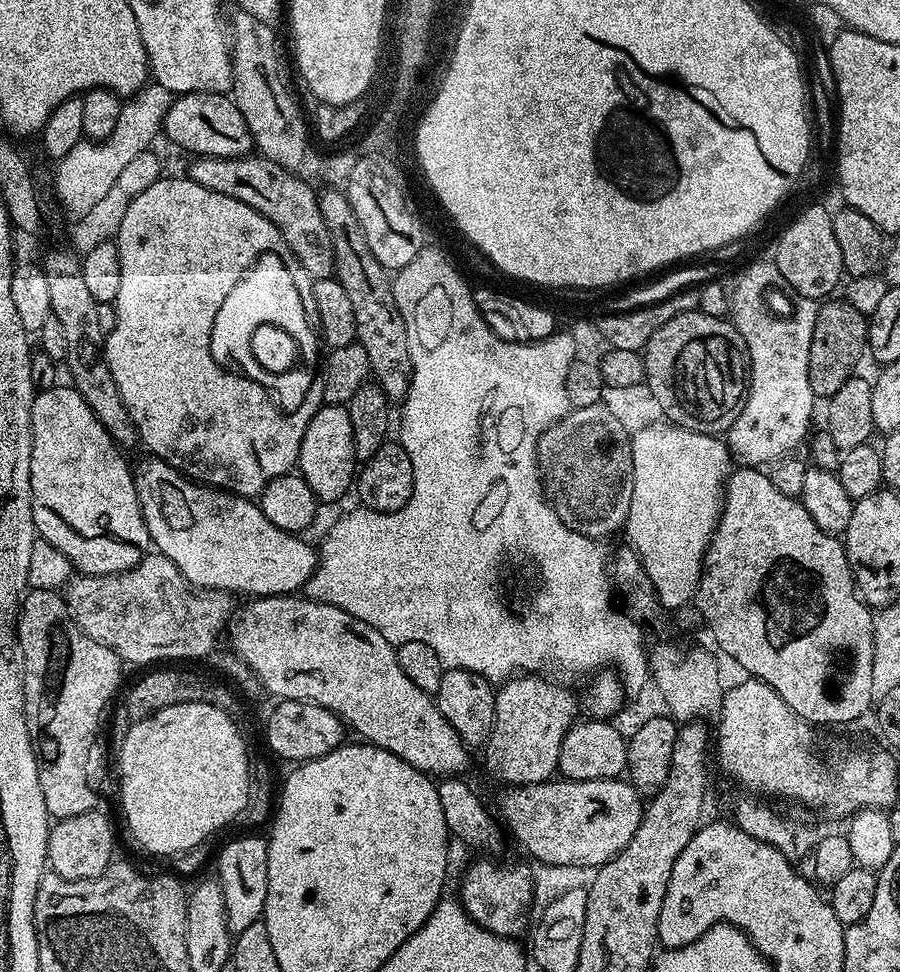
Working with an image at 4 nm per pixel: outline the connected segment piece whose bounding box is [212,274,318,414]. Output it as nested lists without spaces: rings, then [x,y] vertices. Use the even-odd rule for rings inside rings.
[[[245,275],[243,281],[237,284],[236,290],[228,295],[227,308],[216,317],[212,327],[212,339],[219,345],[218,352],[221,357],[223,357],[222,355],[232,356],[233,362],[236,363],[234,368],[237,373],[246,375],[254,382],[264,385],[269,393],[274,394],[279,407],[285,413],[291,414],[301,407],[300,400],[307,398],[308,391],[312,388],[312,380],[308,376],[295,376],[296,372],[292,370],[278,374],[266,371],[252,357],[251,334],[258,329],[258,326],[269,324],[280,327],[296,340],[299,355],[306,358],[311,354],[316,340],[318,344],[318,332],[310,319],[309,309],[298,294],[298,286],[294,286],[294,282],[290,278],[285,278],[283,275],[281,275],[282,277],[252,275]]]

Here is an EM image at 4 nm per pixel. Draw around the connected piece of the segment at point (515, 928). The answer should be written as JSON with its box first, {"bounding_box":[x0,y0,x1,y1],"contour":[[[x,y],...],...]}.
{"bounding_box":[458,858,532,938],"contour":[[[488,858],[476,860],[464,872],[464,881],[460,884],[458,899],[464,912],[478,926],[490,930],[499,936],[520,938],[529,927],[528,911],[532,908],[532,872],[524,864],[513,868],[499,868],[491,864]]]}

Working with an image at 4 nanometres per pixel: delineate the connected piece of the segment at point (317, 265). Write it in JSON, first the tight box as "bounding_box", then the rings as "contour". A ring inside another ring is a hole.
{"bounding_box":[186,154,335,280],"contour":[[[259,154],[235,156],[233,160],[201,156],[193,161],[186,172],[187,179],[198,182],[198,186],[206,186],[206,190],[238,198],[238,202],[246,202],[246,206],[258,210],[258,214],[262,214],[280,231],[286,246],[312,280],[321,280],[335,273],[334,246],[330,242],[326,222],[322,222],[318,192],[311,188],[313,185],[307,179],[265,160]]]}

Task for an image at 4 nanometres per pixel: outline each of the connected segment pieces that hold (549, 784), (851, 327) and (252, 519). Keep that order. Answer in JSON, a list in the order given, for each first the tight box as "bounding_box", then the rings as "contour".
[{"bounding_box":[499,778,646,870],"contour":[[[553,778],[551,780],[543,780],[542,782],[538,782],[537,784],[517,784],[515,786],[508,786],[503,789],[504,793],[500,796],[500,812],[499,815],[502,817],[504,815],[503,823],[506,825],[508,823],[508,828],[510,831],[512,831],[512,836],[514,839],[517,840],[518,843],[521,844],[522,847],[525,848],[526,851],[529,852],[530,855],[533,856],[534,859],[537,860],[540,864],[549,864],[552,868],[589,868],[589,870],[595,870],[603,866],[606,862],[610,862],[612,859],[617,856],[622,849],[626,846],[626,842],[630,842],[630,838],[634,838],[634,830],[638,830],[638,826],[640,825],[641,818],[644,817],[644,810],[646,807],[645,801],[642,799],[639,792],[636,791],[636,787],[633,786],[632,783],[630,783],[627,779],[624,778],[617,778],[615,780],[569,780],[567,778]]]},{"bounding_box":[810,298,869,398],"contour":[[[828,298],[823,301],[816,309],[816,321],[814,322],[814,334],[810,338],[810,386],[812,387],[813,397],[831,398],[846,386],[846,382],[852,376],[857,375],[860,359],[866,356],[868,347],[868,322],[869,317],[863,316],[847,298]]]},{"bounding_box":[134,459,318,598],"contour":[[[147,459],[135,465],[134,475],[148,539],[159,555],[178,566],[193,588],[249,592],[255,598],[296,594],[307,585],[318,559],[308,540],[274,526],[255,499],[201,486],[164,460]]]}]

